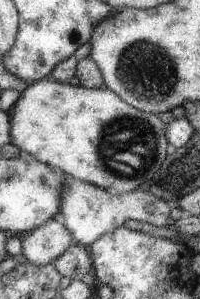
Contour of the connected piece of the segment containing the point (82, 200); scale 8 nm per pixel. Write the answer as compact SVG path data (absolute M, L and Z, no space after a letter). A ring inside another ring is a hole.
M65 177L63 181L63 193L61 193L61 213L59 213L59 221L69 229L69 233L73 235L77 245L89 247L93 245L97 239L111 235L113 231L121 229L121 225L125 221L143 221L155 227L173 227L175 221L169 219L169 203L157 199L153 193L149 191L127 191L127 193L113 193L107 189L99 189L91 183L83 183L71 177Z

